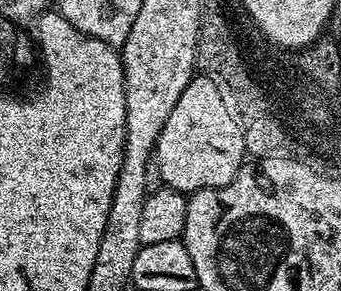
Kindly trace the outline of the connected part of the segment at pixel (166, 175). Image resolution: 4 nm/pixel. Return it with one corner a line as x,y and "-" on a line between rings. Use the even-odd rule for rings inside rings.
196,74
178,98
155,143
153,164
160,170
162,186
172,187
184,193
194,193
210,187
223,187
229,181
233,181
233,177
244,162
242,133
236,130
236,123
229,117
222,100
221,89
214,83
210,74

